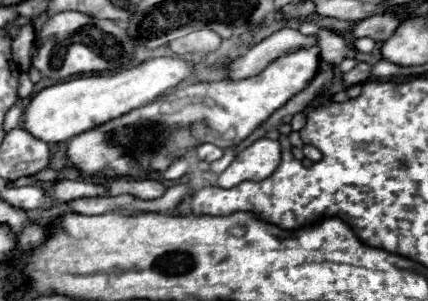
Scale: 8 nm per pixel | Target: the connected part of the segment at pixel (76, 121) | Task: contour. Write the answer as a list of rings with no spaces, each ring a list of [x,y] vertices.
[[[158,57],[150,59],[134,69],[110,73],[110,75],[84,75],[52,87],[42,89],[30,101],[24,111],[24,129],[46,143],[64,143],[80,133],[86,133],[106,121],[118,119],[132,109],[152,103],[164,91],[182,83],[192,71],[192,65],[184,59]]]

